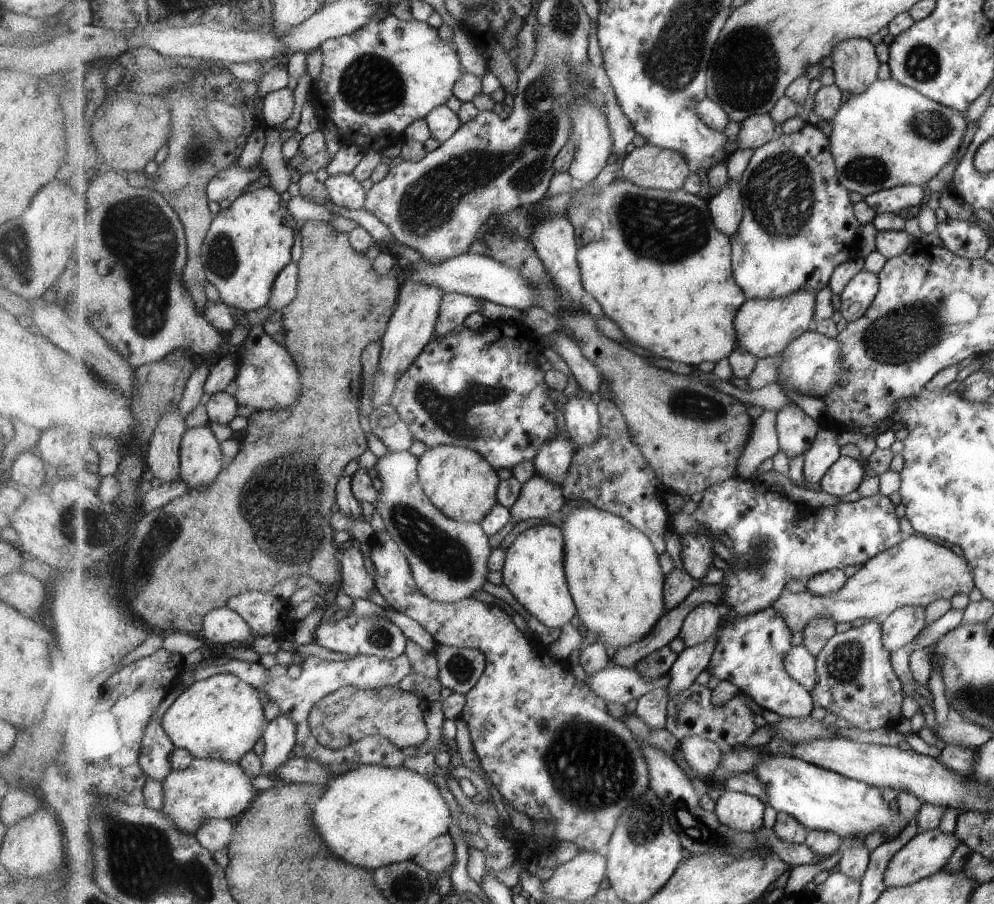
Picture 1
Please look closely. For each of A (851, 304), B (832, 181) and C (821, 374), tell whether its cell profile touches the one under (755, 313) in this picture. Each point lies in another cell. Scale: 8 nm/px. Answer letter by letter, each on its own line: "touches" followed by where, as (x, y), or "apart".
A: apart
B: touches (783, 296)
C: touches (796, 338)

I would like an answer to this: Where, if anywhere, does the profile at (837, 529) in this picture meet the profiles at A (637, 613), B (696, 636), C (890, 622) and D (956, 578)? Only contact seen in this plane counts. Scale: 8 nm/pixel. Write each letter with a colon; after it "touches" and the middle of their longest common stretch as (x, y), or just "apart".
A: touches (665, 594)
B: touches (724, 612)
C: apart
D: touches (880, 552)

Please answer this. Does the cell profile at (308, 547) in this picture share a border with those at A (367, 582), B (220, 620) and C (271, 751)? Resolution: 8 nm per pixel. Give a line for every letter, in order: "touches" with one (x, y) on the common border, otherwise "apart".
A: touches (342, 565)
B: touches (217, 608)
C: apart

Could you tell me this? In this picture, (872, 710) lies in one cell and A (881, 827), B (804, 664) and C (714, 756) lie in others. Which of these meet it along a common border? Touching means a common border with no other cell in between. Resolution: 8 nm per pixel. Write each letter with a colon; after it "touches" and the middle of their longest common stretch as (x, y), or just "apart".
A: apart
B: touches (816, 674)
C: apart

